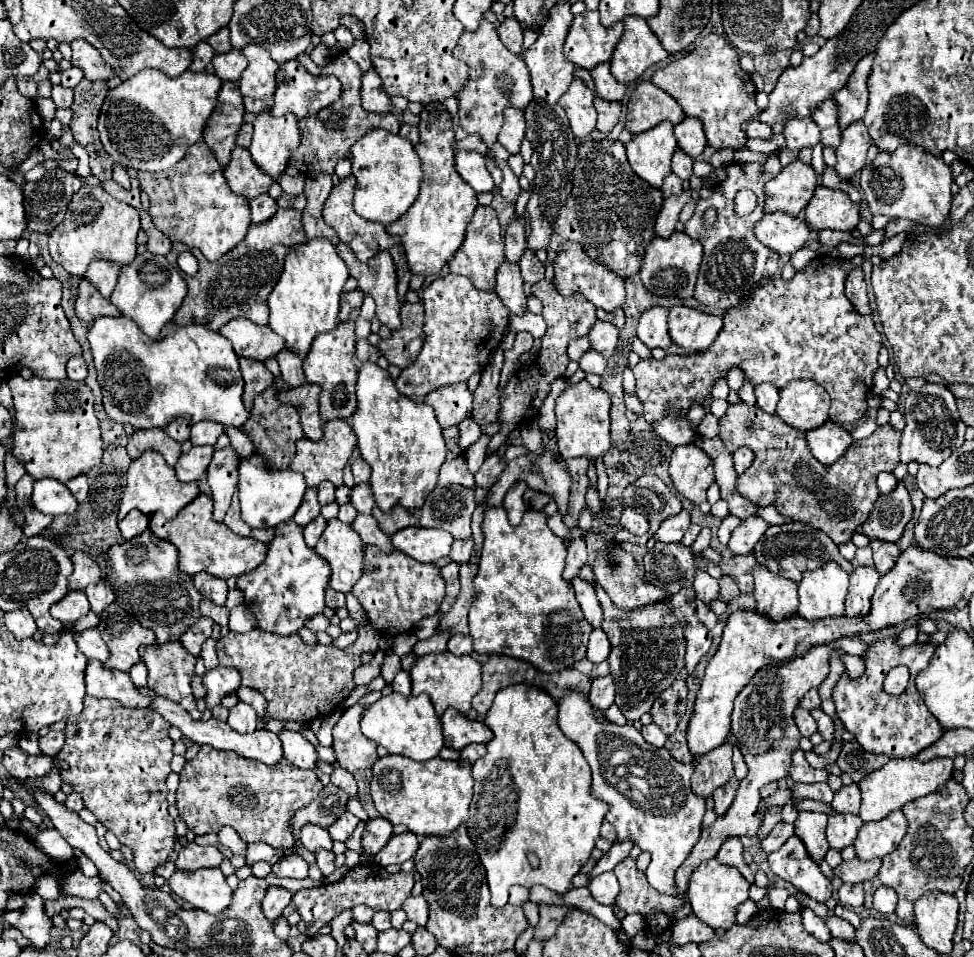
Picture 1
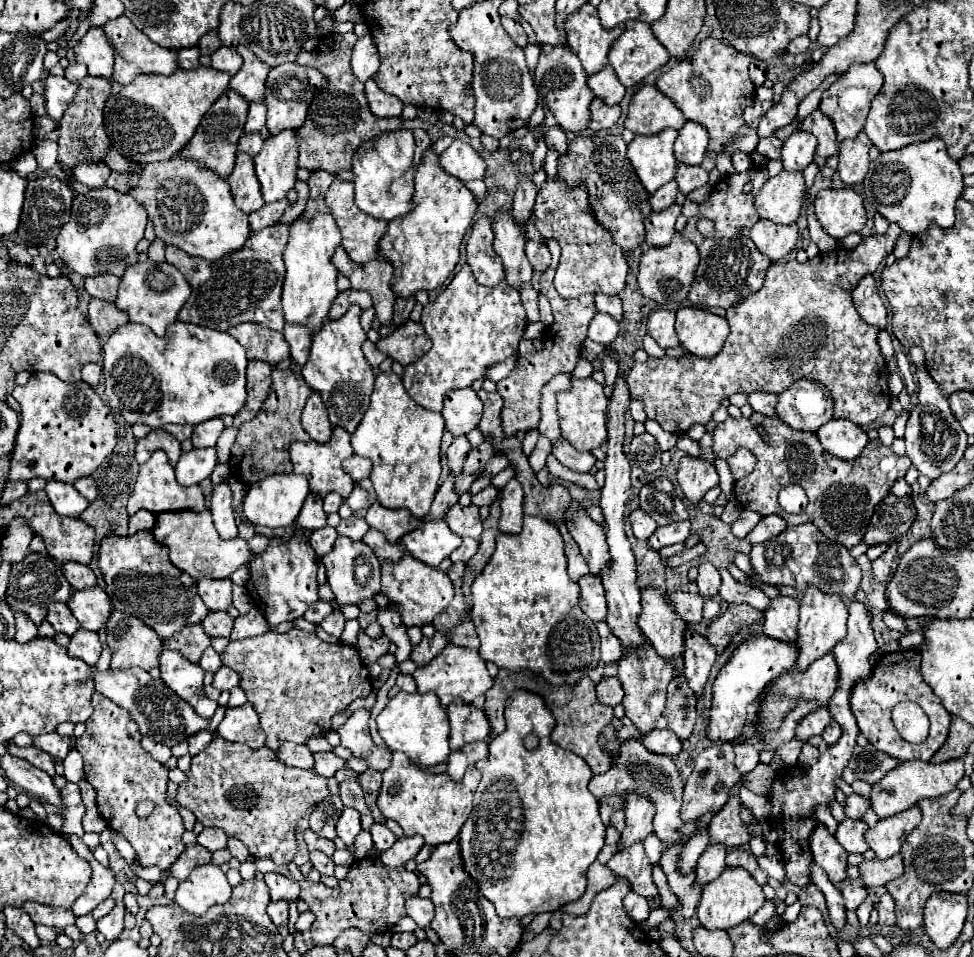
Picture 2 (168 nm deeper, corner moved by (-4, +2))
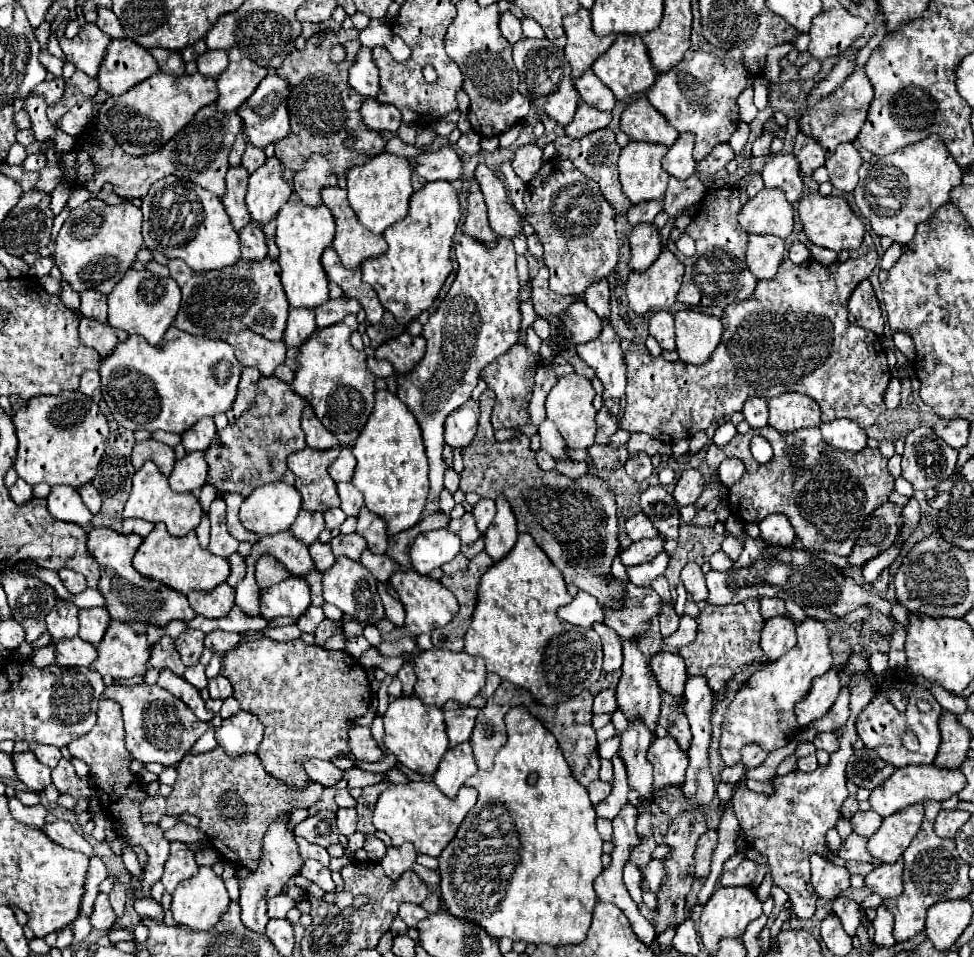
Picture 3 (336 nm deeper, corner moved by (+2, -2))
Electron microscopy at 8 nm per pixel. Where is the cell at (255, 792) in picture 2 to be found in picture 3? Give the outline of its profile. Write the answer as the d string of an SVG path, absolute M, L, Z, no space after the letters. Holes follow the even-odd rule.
M222 747L200 755L188 753L188 757L178 763L176 771L178 779L172 785L172 793L166 797L166 815L196 815L200 829L210 837L220 855L248 871L258 867L262 837L274 817L296 807L312 807L324 791L318 783L310 783L304 791L294 791L268 775L256 753L244 753L232 759Z

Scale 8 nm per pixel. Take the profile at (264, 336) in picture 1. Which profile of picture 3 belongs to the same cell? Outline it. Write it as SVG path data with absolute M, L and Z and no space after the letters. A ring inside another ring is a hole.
M252 331L230 333L226 339L236 353L242 367L256 367L262 375L270 377L278 365L284 363L286 345L282 341L268 341Z

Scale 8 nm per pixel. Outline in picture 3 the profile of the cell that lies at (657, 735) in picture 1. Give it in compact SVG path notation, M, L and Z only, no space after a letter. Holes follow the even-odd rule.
M674 737L656 739L648 749L648 761L654 767L654 793L666 787L682 787L688 767L686 753L678 747Z

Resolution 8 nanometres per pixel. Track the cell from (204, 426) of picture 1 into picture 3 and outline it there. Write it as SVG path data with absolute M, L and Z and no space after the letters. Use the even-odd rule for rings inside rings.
M202 417L194 427L190 427L186 433L182 433L182 445L190 451L206 451L210 447L210 441L216 435L216 425L212 417Z

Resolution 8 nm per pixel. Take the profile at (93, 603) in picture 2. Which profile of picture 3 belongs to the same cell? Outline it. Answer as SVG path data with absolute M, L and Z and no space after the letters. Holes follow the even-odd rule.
M106 607L82 609L80 611L80 633L78 633L78 637L92 643L92 645L100 643L108 623L110 623L110 615L108 615Z

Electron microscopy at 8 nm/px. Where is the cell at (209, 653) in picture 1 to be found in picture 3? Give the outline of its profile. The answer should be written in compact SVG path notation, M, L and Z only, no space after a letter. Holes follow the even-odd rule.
M198 663L198 665L192 665L192 667L186 667L184 675L182 675L190 685L194 685L196 689L204 689L208 685L208 679L204 675L204 667Z

